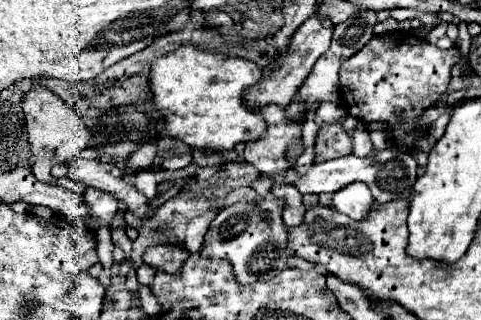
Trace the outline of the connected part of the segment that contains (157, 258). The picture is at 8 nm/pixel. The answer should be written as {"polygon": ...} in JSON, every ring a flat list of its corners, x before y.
{"polygon":[[155,245,155,247,147,249,145,263,155,269,161,269,169,275,179,275,181,263,185,263,187,257,189,257,189,253,179,245]]}

